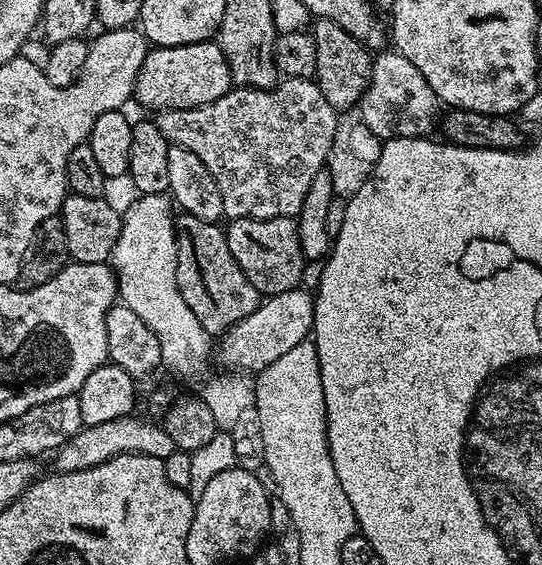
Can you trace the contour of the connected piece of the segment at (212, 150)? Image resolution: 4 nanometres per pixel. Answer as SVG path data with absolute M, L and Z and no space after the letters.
M287 77L279 80L273 89L244 89L241 87L231 88L229 93L225 93L220 99L216 99L211 105L201 105L191 109L163 109L157 114L156 120L160 131L166 136L166 140L171 145L179 145L181 149L191 149L196 155L200 155L200 163L208 167L212 179L216 179L216 187L220 187L220 199L224 199L224 214L227 218L235 217L255 217L256 219L272 219L273 217L297 218L300 207L304 203L304 195L308 195L308 187L312 187L312 179L323 172L324 169L324 149L314 145L310 138L310 129L306 125L290 125L290 113L327 113L331 112L328 99L320 91L317 80L309 77Z

